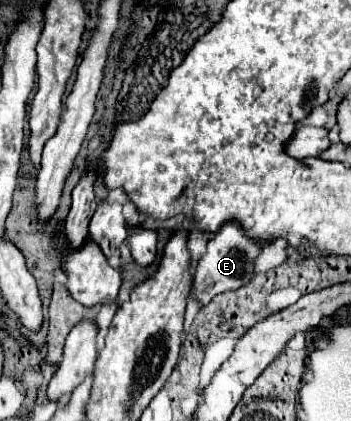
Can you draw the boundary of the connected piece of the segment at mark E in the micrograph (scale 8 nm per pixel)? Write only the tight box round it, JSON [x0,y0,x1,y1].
[189,222,261,306]

